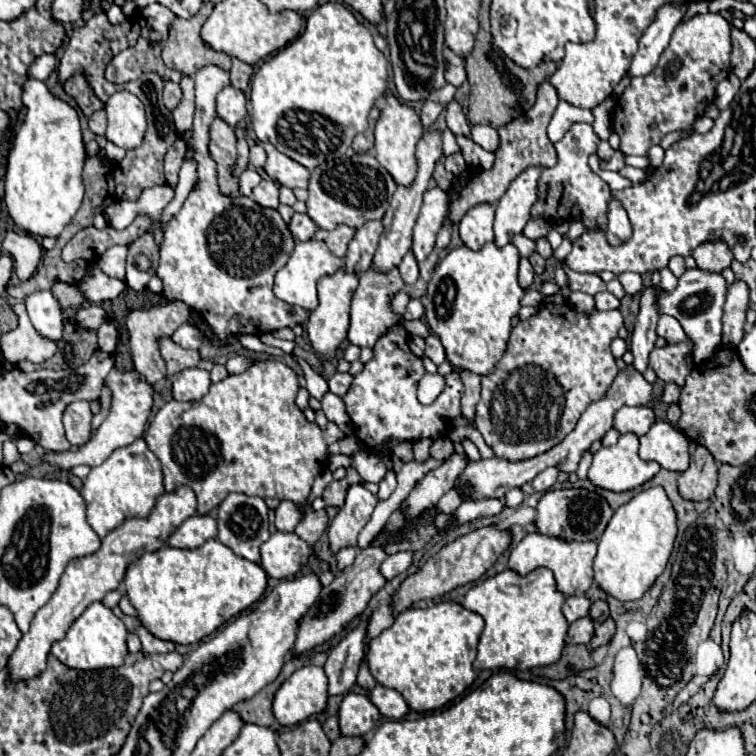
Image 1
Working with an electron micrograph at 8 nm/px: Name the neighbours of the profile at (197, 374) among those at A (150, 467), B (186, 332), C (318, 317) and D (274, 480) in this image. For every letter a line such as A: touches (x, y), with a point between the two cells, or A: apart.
A: apart
B: apart
C: apart
D: touches (194, 400)

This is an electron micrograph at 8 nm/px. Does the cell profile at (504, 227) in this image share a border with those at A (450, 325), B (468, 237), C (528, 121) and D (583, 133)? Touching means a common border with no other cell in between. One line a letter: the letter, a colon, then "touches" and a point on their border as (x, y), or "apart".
A: touches (501, 247)
B: touches (493, 223)
C: touches (517, 176)
D: touches (536, 193)

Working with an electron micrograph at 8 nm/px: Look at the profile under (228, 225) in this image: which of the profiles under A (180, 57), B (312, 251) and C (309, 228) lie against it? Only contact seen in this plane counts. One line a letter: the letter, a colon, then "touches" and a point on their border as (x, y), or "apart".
A: touches (212, 64)
B: touches (274, 282)
C: touches (291, 233)

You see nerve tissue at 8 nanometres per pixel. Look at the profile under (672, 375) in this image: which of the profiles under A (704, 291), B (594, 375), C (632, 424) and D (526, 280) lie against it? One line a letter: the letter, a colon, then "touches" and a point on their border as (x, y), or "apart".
A: touches (691, 347)
B: apart
C: apart
D: apart

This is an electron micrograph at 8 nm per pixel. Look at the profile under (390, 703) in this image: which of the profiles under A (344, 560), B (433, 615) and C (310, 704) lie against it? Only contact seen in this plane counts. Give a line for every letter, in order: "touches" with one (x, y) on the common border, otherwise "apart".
A: apart
B: touches (398, 691)
C: apart

